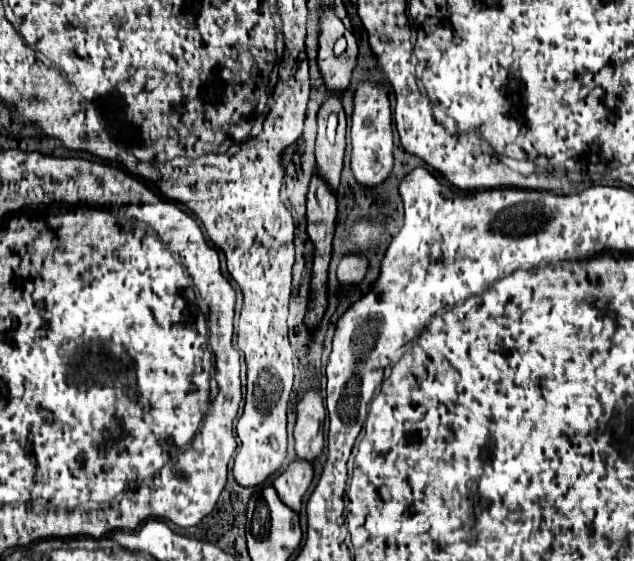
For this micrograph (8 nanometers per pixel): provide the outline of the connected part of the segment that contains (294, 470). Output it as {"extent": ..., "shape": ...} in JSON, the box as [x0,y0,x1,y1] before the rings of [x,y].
{"extent":[274,460,312,512],"shape":[[[294,460],[282,474],[274,478],[274,488],[280,500],[294,512],[300,512],[302,498],[312,482],[312,466],[304,460]]]}

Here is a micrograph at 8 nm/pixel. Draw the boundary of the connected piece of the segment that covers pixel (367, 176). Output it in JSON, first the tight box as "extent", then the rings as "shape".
{"extent":[350,82,394,188],"shape":[[[362,82],[356,86],[350,136],[352,136],[352,174],[356,182],[366,188],[374,188],[386,182],[394,168],[392,112],[390,112],[386,86],[376,82]]]}

